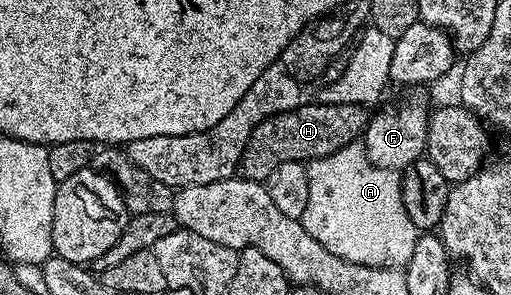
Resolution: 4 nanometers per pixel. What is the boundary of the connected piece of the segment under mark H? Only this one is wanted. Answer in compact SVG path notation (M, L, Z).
M316 101L304 102L302 105L293 108L292 111L286 111L280 115L271 115L265 121L251 130L249 141L243 150L243 156L239 162L238 174L244 179L253 179L256 181L265 181L277 165L286 163L306 164L312 159L320 159L326 155L337 153L343 147L350 147L367 130L367 120L369 118L368 108L361 103L325 103Z

